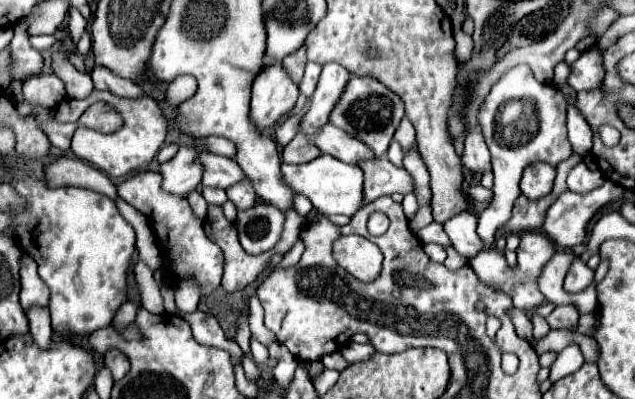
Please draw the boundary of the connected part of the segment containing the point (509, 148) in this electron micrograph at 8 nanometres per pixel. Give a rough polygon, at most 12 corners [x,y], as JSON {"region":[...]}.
{"region":[[516,65],[492,85],[478,125],[494,197],[486,247],[510,217],[522,171],[572,155],[566,99]]}

